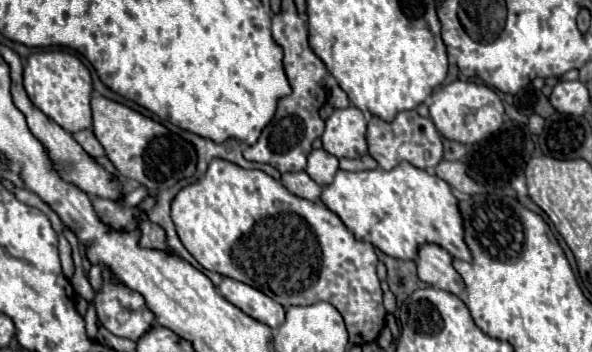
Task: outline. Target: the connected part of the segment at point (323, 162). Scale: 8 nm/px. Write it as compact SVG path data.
M324 148L312 150L308 154L306 172L318 186L326 186L326 184L330 184L334 180L334 174L338 172L338 158L324 152Z

